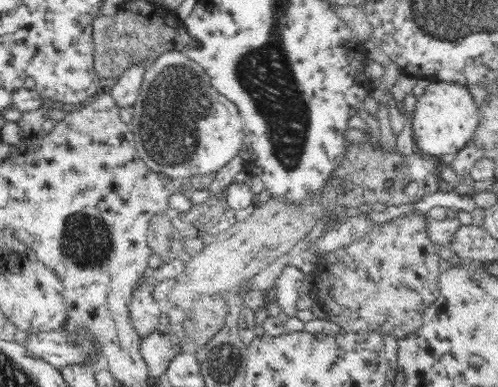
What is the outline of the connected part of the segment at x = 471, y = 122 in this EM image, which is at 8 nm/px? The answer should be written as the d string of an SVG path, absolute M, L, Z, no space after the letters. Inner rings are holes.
M433 80L427 85L421 85L412 115L415 150L437 159L444 154L454 155L468 144L476 132L480 122L478 111L474 98L464 86Z

